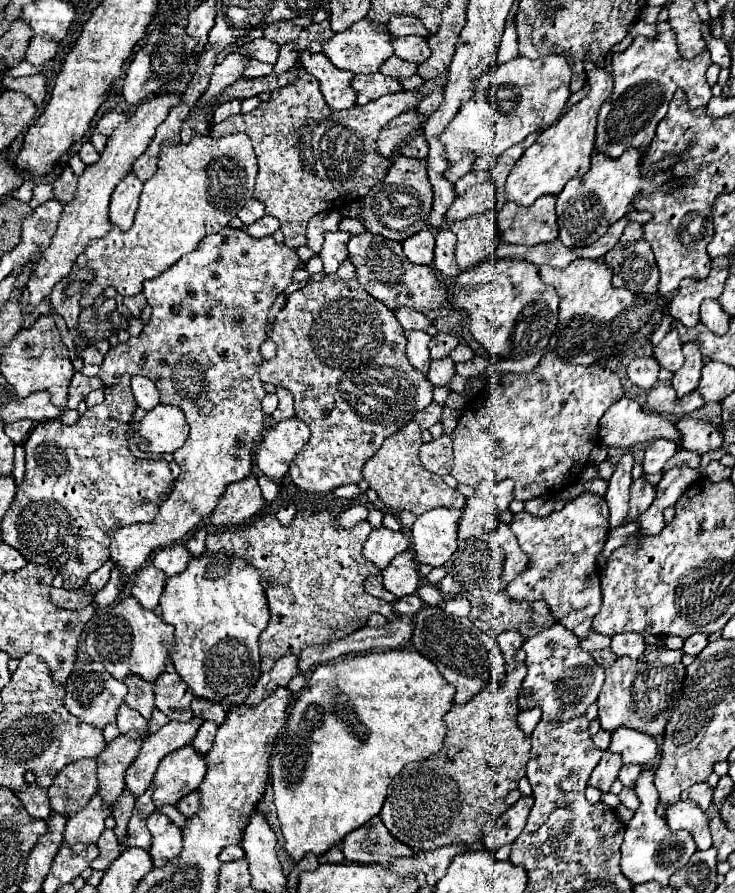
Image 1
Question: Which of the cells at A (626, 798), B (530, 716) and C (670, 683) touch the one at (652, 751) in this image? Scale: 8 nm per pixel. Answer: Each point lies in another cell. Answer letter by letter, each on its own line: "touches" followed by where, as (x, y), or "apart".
A: apart
B: apart
C: touches (636, 730)

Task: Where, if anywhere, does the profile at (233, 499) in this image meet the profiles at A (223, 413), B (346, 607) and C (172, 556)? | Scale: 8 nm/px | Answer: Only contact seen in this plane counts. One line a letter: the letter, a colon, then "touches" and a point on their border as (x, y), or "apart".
A: touches (225, 490)
B: touches (240, 523)
C: apart

